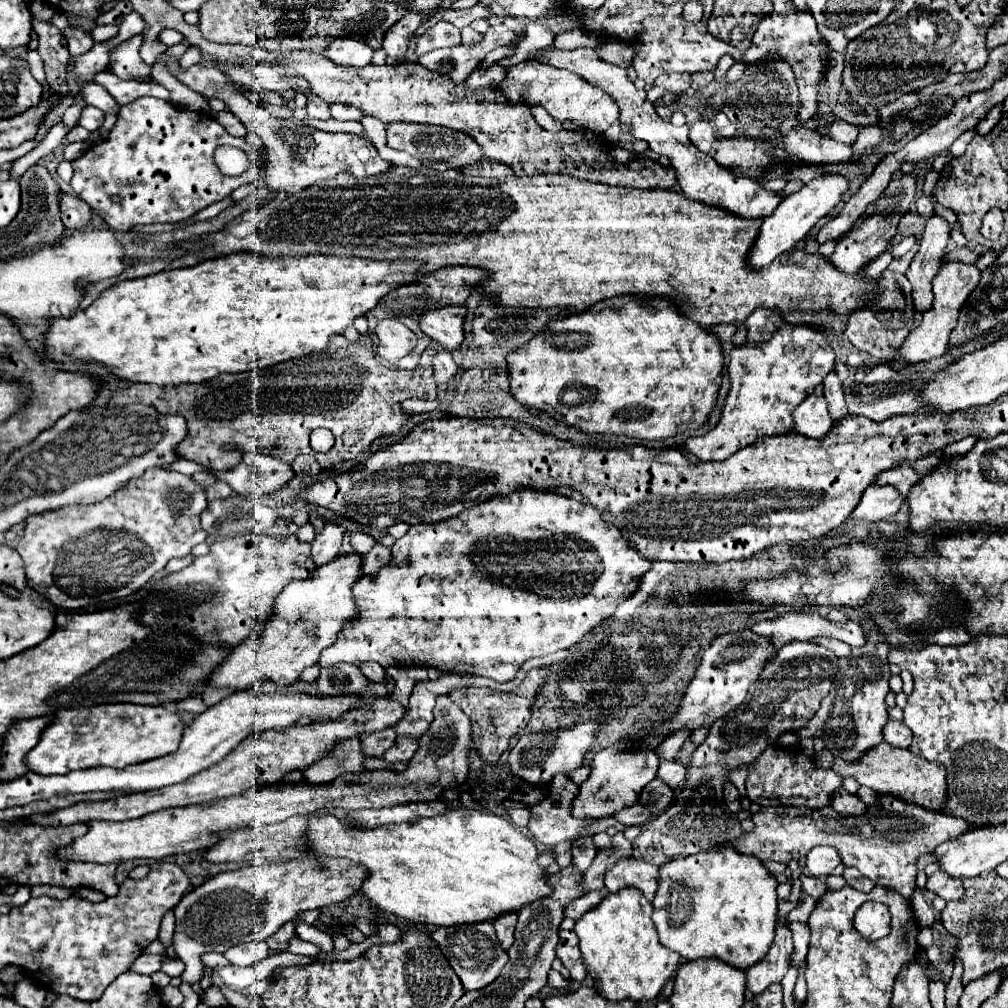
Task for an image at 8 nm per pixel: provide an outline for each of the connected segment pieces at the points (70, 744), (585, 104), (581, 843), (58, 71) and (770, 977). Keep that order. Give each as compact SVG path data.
M99 704L89 708L69 708L53 714L53 720L41 732L37 746L25 756L25 764L29 770L45 776L95 766L125 768L175 752L183 730L183 720L167 706Z
M523 62L509 68L505 80L497 86L497 90L509 100L509 104L525 104L529 108L543 106L551 118L557 122L571 120L581 128L589 128L595 132L605 132L615 120L615 100L607 96L603 90L591 86L589 82L581 80L577 74L553 68L543 62Z
M579 838L577 840L577 846L573 846L571 854L573 854L573 866L581 868L581 872L585 872L593 858L595 858L595 846L593 846L593 840L591 838Z
M31 20L33 30L39 36L39 48L37 52L41 54L45 62L45 72L47 72L47 84L51 90L61 92L59 96L65 96L69 92L67 86L67 76L65 76L65 66L69 62L69 50L67 46L61 44L63 34L59 28L53 26L53 22L41 22L41 20Z
M777 926L775 940L771 944L771 950L763 960L753 964L753 968L747 968L747 988L759 996L763 994L771 984L779 984L783 976L789 970L789 956L793 952L793 942L791 942L791 932L789 928Z

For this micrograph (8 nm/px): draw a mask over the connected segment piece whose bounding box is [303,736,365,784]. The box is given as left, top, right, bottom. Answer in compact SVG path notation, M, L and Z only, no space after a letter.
M355 736L355 738L341 740L325 758L307 766L303 770L303 776L311 784L325 784L341 774L365 770L361 762L363 762L363 756L359 748L359 738Z

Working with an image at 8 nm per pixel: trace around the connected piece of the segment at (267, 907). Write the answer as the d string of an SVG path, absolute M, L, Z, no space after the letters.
M313 858L277 860L261 866L247 866L233 872L221 872L201 886L193 888L173 908L177 928L173 934L173 950L185 962L183 982L193 984L201 980L201 956L205 952L225 952L231 946L267 940L285 922L295 920L305 910L329 906L353 896L367 870L345 858L327 858L319 866Z

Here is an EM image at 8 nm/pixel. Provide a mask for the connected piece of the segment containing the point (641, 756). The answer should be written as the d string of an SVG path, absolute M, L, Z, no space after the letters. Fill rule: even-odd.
M623 736L613 746L601 750L595 754L591 764L589 778L579 786L579 796L573 802L573 814L581 818L601 818L601 816L613 816L613 812L621 810L623 806L637 804L639 794L643 788L657 776L659 756L657 752L625 752L625 740L629 736Z

